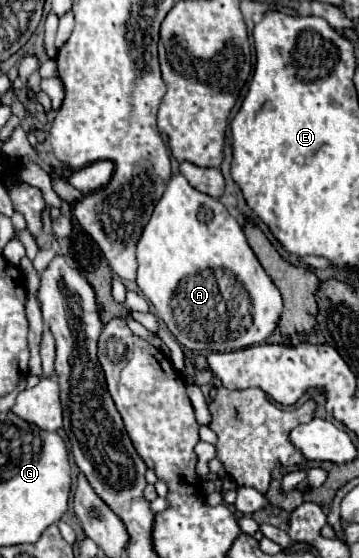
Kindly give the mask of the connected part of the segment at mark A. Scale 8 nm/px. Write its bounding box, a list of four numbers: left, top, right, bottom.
[137,173,283,351]

